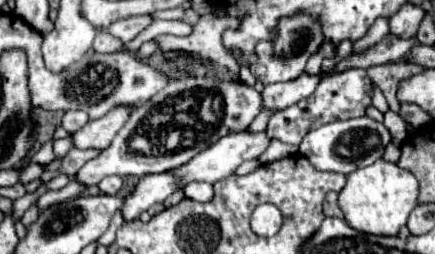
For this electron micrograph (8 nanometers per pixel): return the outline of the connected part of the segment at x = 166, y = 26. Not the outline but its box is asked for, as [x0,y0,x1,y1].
[127,20,193,52]

